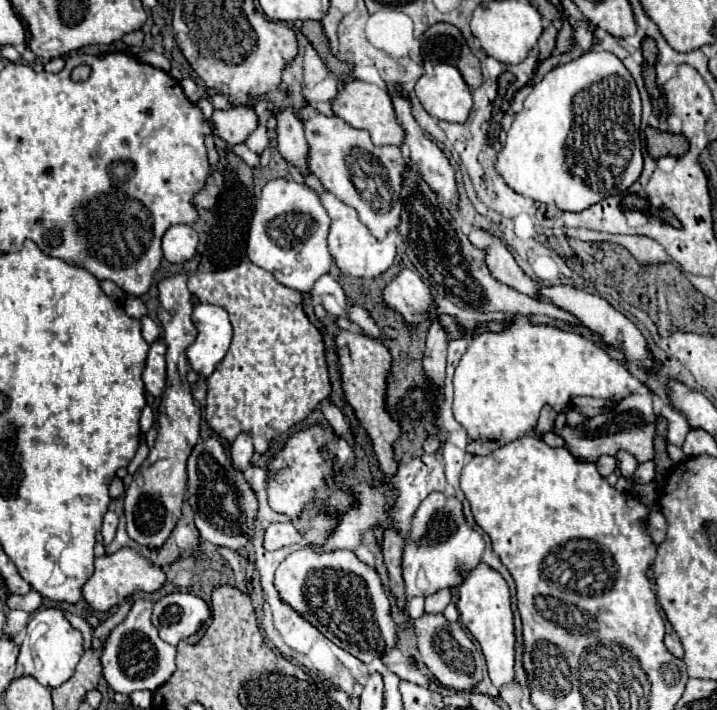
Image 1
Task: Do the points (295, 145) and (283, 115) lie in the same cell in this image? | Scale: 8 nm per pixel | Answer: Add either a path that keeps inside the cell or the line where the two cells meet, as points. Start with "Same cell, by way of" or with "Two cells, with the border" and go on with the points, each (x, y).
Same cell, by way of (289, 144)

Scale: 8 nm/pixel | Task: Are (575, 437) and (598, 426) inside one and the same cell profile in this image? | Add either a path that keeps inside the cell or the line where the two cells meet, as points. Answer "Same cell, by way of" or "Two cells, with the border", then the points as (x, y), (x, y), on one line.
Same cell, by way of (588, 434)

